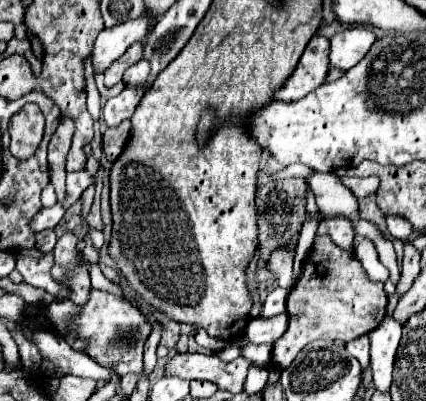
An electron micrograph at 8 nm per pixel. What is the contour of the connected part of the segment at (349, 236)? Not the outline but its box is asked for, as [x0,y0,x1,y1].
[318,219,354,249]

